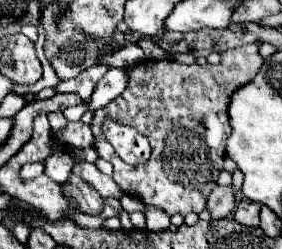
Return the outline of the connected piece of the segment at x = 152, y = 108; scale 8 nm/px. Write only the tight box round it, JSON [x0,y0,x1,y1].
[92,43,262,215]

